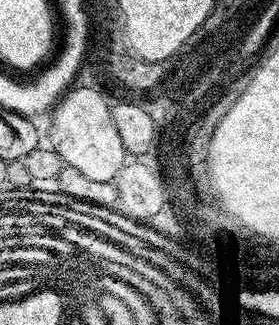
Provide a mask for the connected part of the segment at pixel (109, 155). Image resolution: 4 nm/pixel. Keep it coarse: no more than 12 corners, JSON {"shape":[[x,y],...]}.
{"shape":[[73,86],[51,112],[50,146],[93,181],[126,164],[109,100]]}

